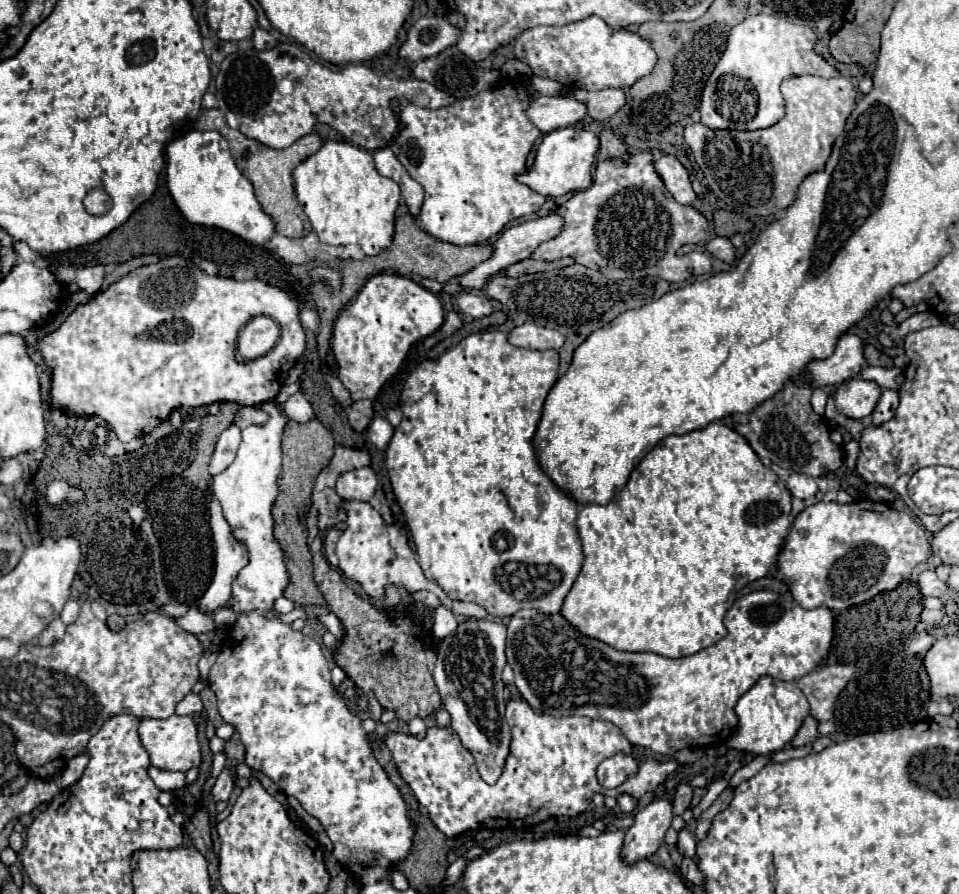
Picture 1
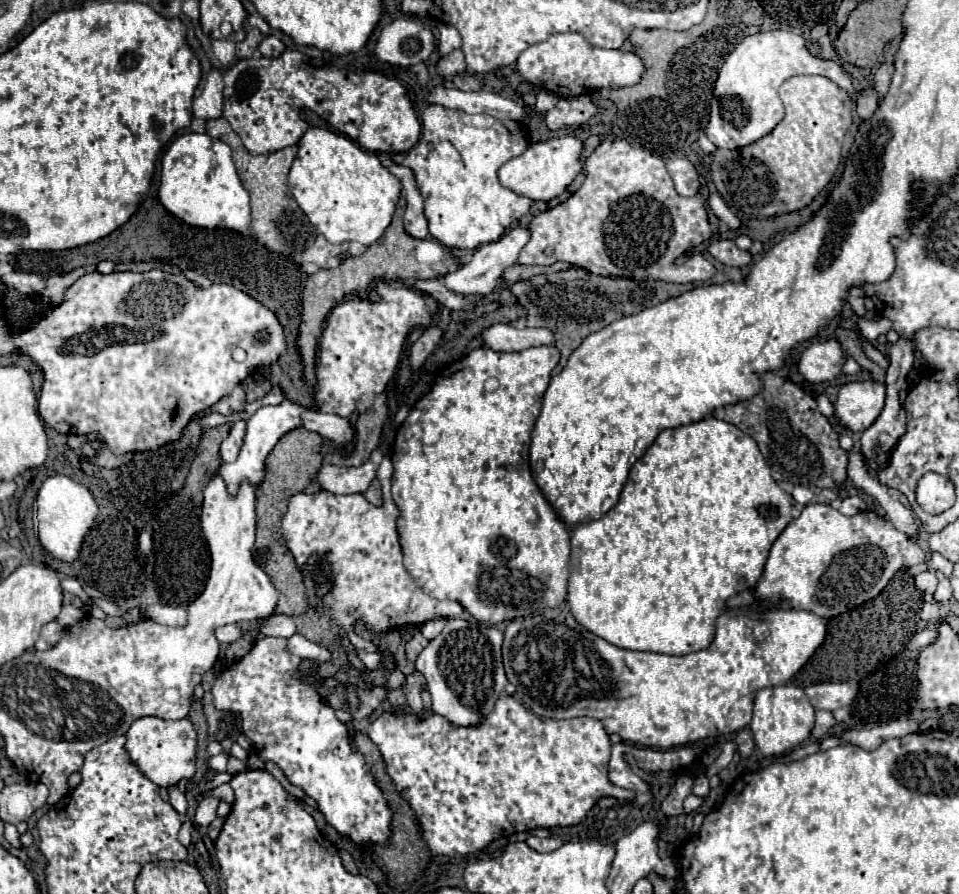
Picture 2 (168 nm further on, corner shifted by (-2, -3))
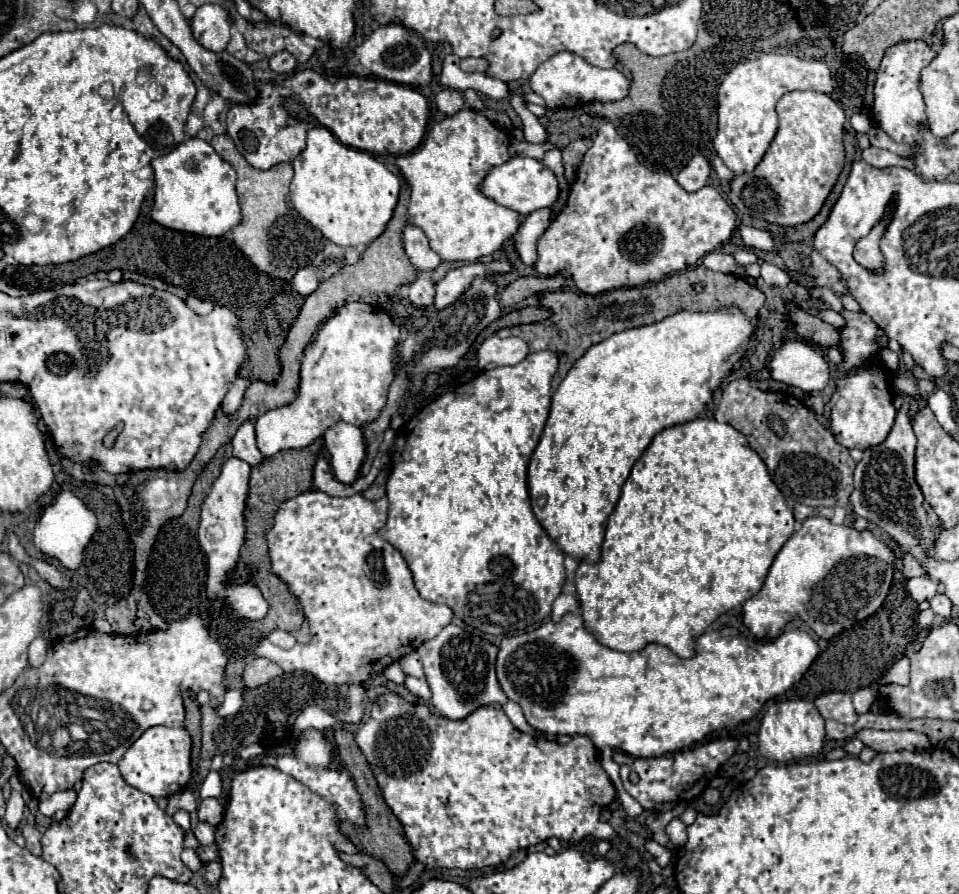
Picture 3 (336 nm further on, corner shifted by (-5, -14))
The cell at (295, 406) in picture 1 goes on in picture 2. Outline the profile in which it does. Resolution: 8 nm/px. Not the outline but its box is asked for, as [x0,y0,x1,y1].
[301,410,353,444]

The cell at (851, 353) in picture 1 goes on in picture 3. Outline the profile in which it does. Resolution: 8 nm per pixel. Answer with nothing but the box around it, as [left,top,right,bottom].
[768,341,830,393]

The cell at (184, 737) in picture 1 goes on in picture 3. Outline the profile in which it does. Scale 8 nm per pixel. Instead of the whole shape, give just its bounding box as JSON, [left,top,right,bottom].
[118,727,192,797]

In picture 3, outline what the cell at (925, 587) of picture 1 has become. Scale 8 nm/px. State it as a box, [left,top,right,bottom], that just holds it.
[906,575,938,603]

